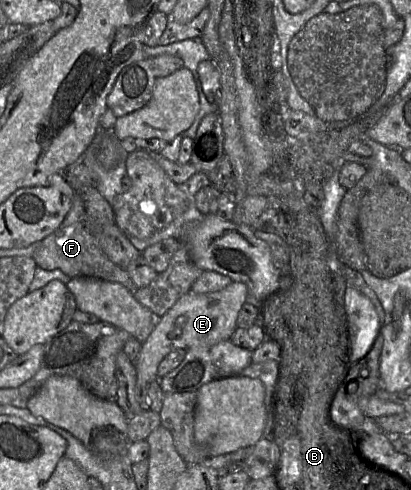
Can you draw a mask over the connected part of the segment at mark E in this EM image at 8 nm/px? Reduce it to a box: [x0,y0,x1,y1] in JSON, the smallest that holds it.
[134,282,248,383]

